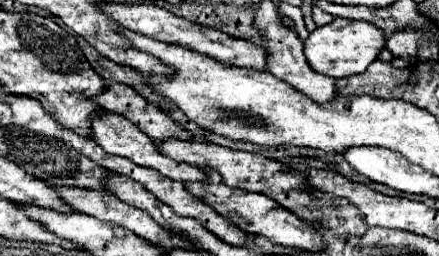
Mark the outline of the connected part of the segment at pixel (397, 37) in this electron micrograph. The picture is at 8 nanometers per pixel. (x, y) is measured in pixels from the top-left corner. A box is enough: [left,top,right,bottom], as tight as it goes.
[386,31,420,63]

